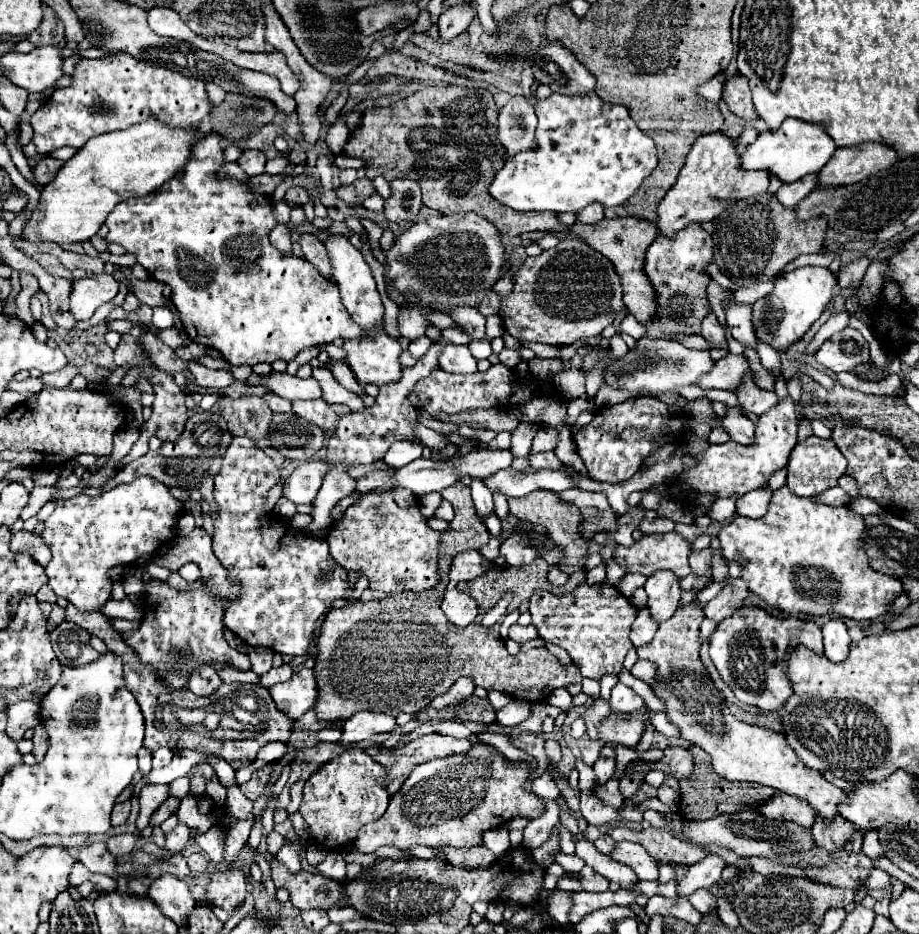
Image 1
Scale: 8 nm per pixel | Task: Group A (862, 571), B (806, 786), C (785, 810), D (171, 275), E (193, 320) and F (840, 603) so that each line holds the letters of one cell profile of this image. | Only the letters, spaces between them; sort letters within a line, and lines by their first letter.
A F
B
C
D E

